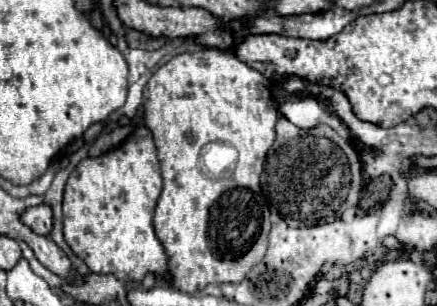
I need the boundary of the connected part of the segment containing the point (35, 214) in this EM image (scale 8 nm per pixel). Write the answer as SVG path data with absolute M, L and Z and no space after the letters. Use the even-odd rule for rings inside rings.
M49 205L29 207L19 215L19 219L39 235L47 235L53 225L53 213L51 213Z

